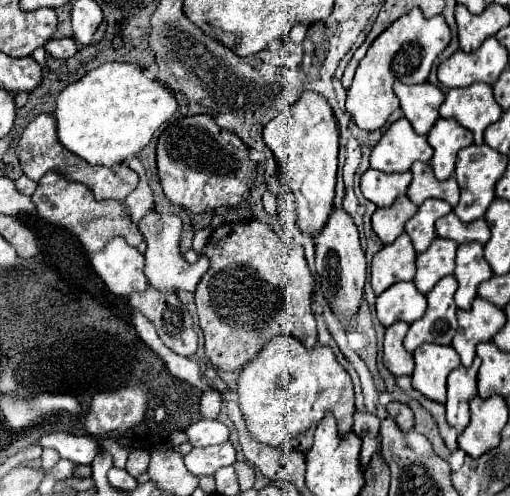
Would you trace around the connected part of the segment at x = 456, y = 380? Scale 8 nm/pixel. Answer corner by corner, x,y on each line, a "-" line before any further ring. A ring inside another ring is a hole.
476,357
470,369
458,367
448,377
446,421
448,421
448,425
456,427
458,431
464,431
468,421
470,421
468,403
478,395
478,391
476,391
478,369
480,369
480,359

